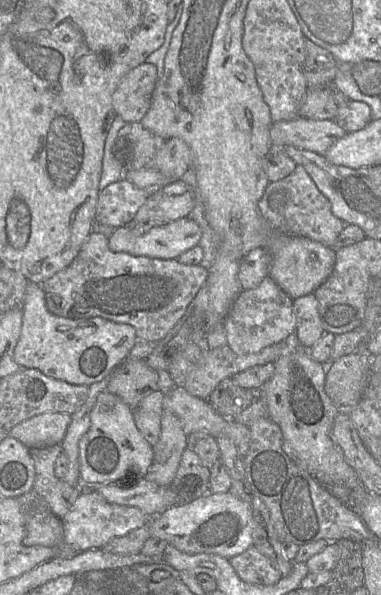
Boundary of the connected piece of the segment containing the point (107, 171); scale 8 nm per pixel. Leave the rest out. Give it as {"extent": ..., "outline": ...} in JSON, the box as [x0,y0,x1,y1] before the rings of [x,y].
{"extent":[99,116,126,191],"outline":[[[116,116],[108,131],[104,145],[99,191],[103,190],[111,183],[120,181],[124,178],[124,174],[126,173],[126,164],[121,163],[115,154],[117,135],[122,126],[122,118]]]}

